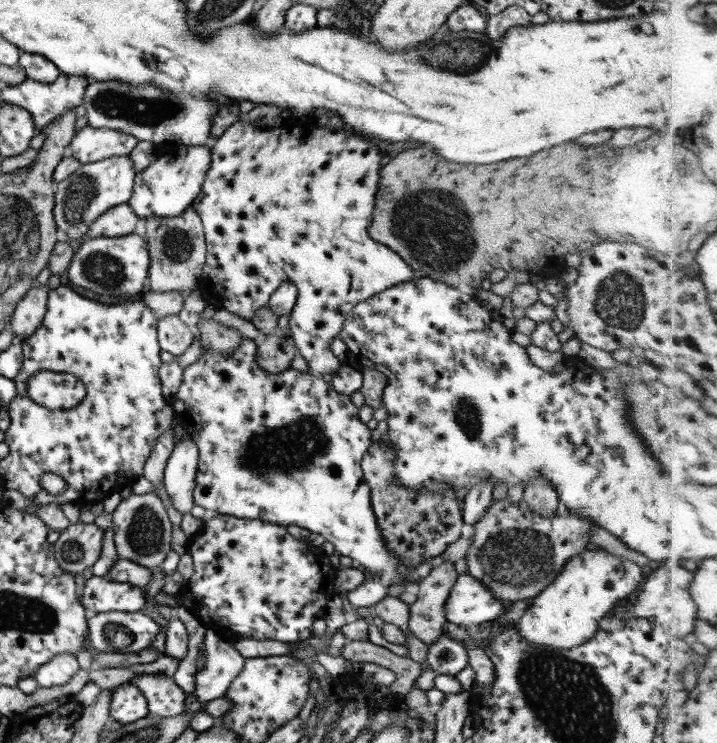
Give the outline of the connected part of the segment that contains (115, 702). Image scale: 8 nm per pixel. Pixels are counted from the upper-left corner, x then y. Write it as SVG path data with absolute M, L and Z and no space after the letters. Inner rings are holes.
M125 683L113 689L109 714L115 720L114 725L124 725L136 722L149 713L146 697L139 691L139 688L136 685Z

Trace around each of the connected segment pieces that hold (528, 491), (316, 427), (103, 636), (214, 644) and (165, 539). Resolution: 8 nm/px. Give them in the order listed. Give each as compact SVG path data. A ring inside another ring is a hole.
M532 479L523 488L522 500L541 517L551 517L556 514L559 496L555 488L546 479Z
M242 337L240 344L232 349L231 353L216 352L212 349L202 349L200 358L183 370L182 386L178 390L177 396L170 404L176 412L174 418L187 430L187 434L194 438L199 448L199 463L197 466L196 484L192 491L194 504L202 506L205 510L216 510L220 515L236 516L245 519L260 519L270 523L278 523L288 527L295 525L306 528L310 533L320 534L325 540L332 542L335 550L344 556L350 556L360 562L360 567L368 569L370 572L378 573L379 578L382 574L390 574L390 582L408 581L412 584L411 589L417 589L416 584L420 580L411 580L409 572L416 566L404 566L397 559L397 556L390 552L385 545L378 522L371 503L371 486L366 482L361 469L361 460L368 452L368 447L372 442L372 431L360 420L359 408L351 401L351 396L342 396L335 392L332 384L324 382L322 376L310 372L302 372L290 367L286 373L266 372L257 363L257 345L254 339Z
M144 611L90 613L91 645L98 652L133 653L151 646L161 626Z
M207 629L203 643L206 647L207 661L195 676L196 691L187 695L186 708L195 700L204 703L224 697L246 660L240 650L234 648L233 639L221 631Z
M132 493L122 499L112 513L113 541L120 557L131 560L140 566L160 567L170 552L172 524L157 494Z

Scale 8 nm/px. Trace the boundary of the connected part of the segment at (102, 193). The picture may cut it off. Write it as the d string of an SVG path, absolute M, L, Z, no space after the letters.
M129 155L109 156L105 160L80 165L70 176L54 186L53 215L57 230L66 234L66 240L79 244L100 215L130 200L136 173Z

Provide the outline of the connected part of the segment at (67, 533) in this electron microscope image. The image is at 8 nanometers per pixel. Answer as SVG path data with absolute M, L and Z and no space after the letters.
M82 522L66 528L55 542L55 559L60 568L77 573L90 568L100 558L104 530L95 523Z

